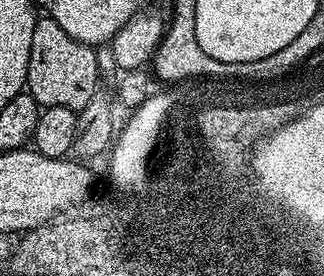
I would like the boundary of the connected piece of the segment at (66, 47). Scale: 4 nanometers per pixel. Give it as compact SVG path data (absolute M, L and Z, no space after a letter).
M47 17L37 18L34 25L34 41L30 41L30 61L28 62L28 81L26 84L27 94L34 97L34 101L39 103L41 108L46 107L65 107L77 113L90 102L97 98L98 84L101 77L98 71L98 62L95 60L96 52L82 41L74 41L58 21Z

